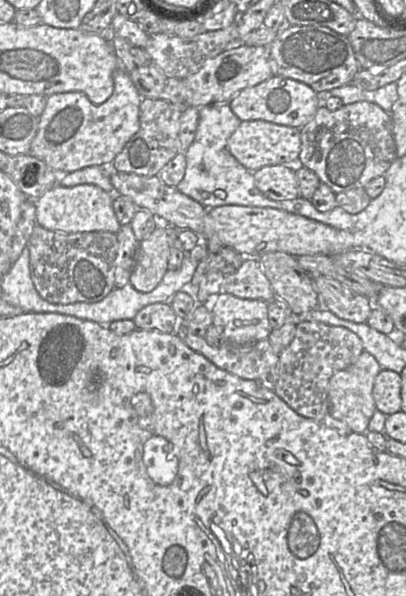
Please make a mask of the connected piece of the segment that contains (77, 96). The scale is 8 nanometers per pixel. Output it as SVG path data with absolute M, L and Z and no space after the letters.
M122 67L113 73L113 81L112 95L100 105L95 105L86 94L78 91L48 96L29 154L44 161L59 175L89 166L110 165L140 129L139 111L142 101L132 79Z

